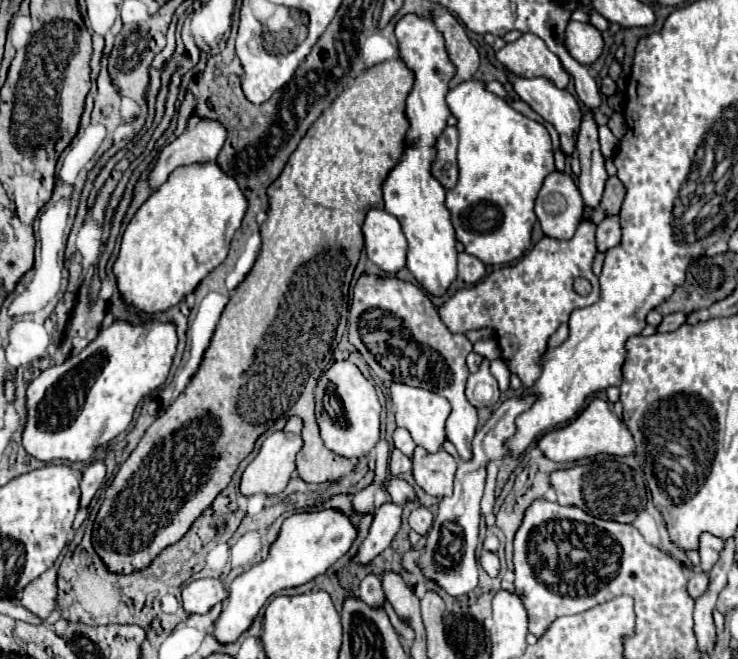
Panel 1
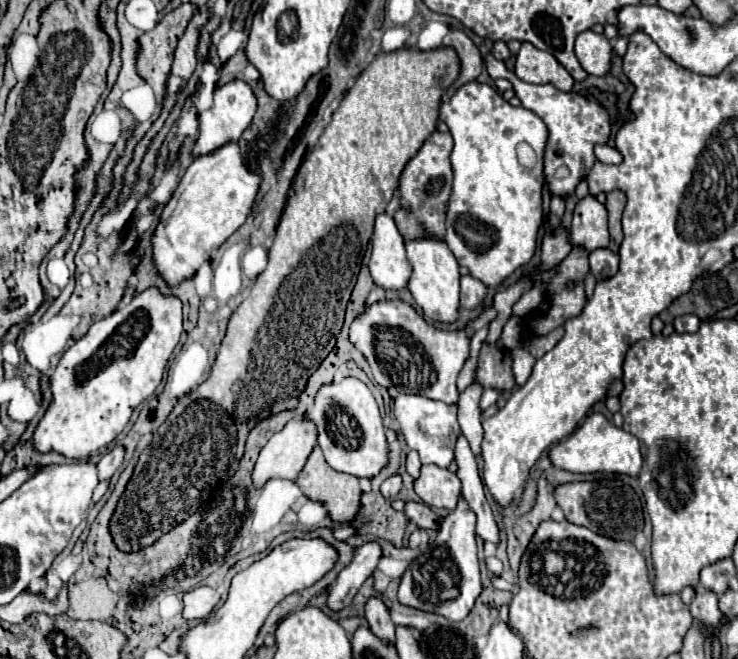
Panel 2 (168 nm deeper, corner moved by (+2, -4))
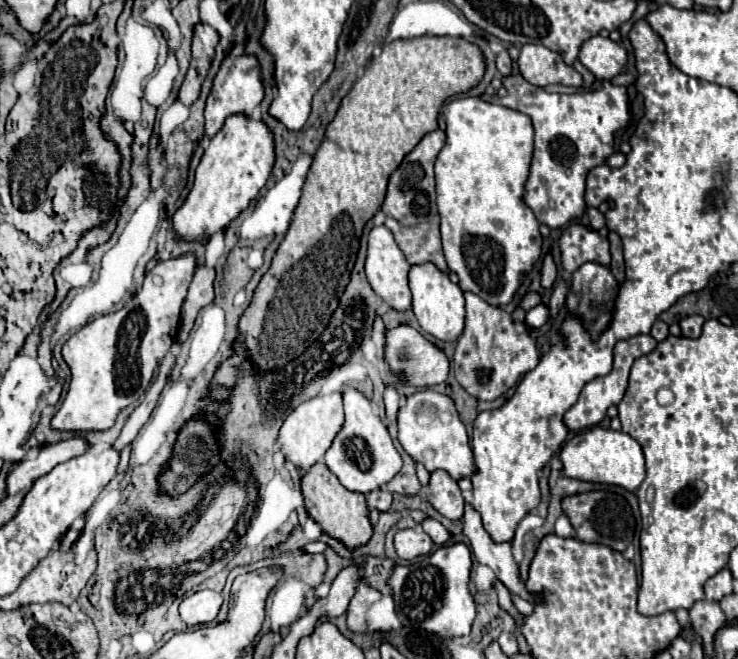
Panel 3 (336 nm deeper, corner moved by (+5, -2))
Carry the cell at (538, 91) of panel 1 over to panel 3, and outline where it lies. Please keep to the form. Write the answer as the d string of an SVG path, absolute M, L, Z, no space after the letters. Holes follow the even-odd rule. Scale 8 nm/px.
M509 76L503 78L503 86L507 88L507 96L499 97L496 95L482 94L482 99L519 110L527 114L533 122L535 128L535 150L533 150L533 160L531 160L531 170L529 178L525 184L525 194L523 202L535 212L537 220L541 224L547 224L551 230L563 228L569 220L581 218L585 214L585 180L591 168L605 164L605 160L613 154L613 134L627 126L629 122L629 96L625 86L615 86L611 82L603 82L599 90L593 92L575 92L575 94L549 94L541 90L535 84L529 84L523 76Z

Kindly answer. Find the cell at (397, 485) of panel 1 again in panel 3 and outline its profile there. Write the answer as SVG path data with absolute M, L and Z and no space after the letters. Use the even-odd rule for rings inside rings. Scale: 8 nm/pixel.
M427 518L427 520L421 524L421 528L431 536L431 540L433 540L437 546L447 544L449 538L451 538L451 534L449 534L437 520L433 520L433 518Z

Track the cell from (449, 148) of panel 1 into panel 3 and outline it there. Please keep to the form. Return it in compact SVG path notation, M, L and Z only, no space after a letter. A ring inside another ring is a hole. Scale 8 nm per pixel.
M435 130L423 136L423 140L403 158L399 168L391 174L387 196L381 206L383 214L397 220L401 226L389 226L397 246L403 250L409 264L435 264L441 272L449 272L447 262L441 250L441 234L439 234L439 214L435 204L435 180L433 180L433 162L445 144L445 132Z

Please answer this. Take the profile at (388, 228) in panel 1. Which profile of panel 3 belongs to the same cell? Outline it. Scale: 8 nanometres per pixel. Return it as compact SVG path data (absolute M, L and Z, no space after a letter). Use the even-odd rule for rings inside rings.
M373 228L369 234L369 248L367 248L367 262L365 262L365 274L367 280L371 284L371 288L375 290L375 294L391 308L395 310L409 310L411 308L411 290L407 286L407 274L409 274L409 262L405 260L403 252L399 250L399 246L393 240L393 234L385 228Z

